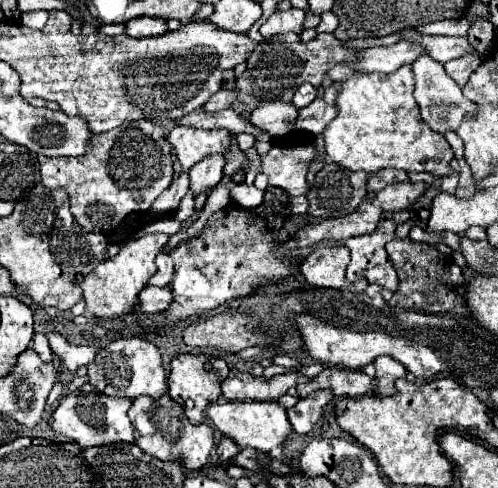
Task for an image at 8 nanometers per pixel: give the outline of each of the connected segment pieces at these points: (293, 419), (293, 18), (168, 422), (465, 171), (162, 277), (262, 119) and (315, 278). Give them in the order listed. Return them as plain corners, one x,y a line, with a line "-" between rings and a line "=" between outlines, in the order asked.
320,389
304,399
298,399
298,403
294,407
288,409
288,419
292,423
292,429
298,433
298,435
304,435
308,433
314,423
318,421
320,413
322,413
322,407
332,399
332,393
330,389
=
290,7
288,11
276,11
272,13
262,25
260,25
260,35
262,37
270,37
270,35
278,35
278,33
302,33
304,27
304,11
=
136,397
132,401
132,407
128,411
128,415
132,419
138,419
140,415
148,415
150,423
156,427
152,435
142,435
140,431
136,431
136,445
146,451
152,457
158,457
162,461
182,461
186,465
188,471
198,471
204,467
204,463
208,461
208,455
214,447
214,431
208,425
192,425
182,407
178,403
174,403
168,397
168,407
160,407
164,401
156,401
152,397
=
465,158
459,160
460,172
459,172
459,185
455,192
458,198
468,199
474,193
476,193
477,188
475,185
475,180
472,175
470,166
467,164
=
160,253
160,255
156,257
156,265
158,265
158,271
156,271
156,275
148,281
148,285
166,287
166,285
172,281
172,277
174,277
174,263
172,263
172,259
170,259
168,253
=
266,101
252,111
250,121
256,127
266,129
272,137
284,137
286,133
290,133
296,117
298,117
298,109
292,103
=
344,245
316,247
302,263
300,273
314,287
334,287
334,289
342,289
342,291
362,293
366,289
368,281
358,279
358,281
350,283
346,279
348,261
350,261
350,251

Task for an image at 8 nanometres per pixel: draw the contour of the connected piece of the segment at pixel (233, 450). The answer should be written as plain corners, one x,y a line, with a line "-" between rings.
222,437
220,439
220,443
218,443
218,457
222,461
230,461
238,451
240,451
238,445
234,445
234,441
230,441
228,437

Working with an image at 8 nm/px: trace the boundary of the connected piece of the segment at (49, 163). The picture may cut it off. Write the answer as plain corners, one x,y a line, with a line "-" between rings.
148,119
128,121
120,127
94,135
82,157
38,157
42,185
66,189
74,221
94,233
116,229
128,213
148,211
156,197
172,183
172,155
166,129

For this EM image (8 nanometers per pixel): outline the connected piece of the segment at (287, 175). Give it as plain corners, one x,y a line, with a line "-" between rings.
316,143
298,145
298,147
278,147
274,145
268,155
262,157
262,173
268,175
268,183
288,191
288,195
306,195
308,185
308,171
312,161
320,155

